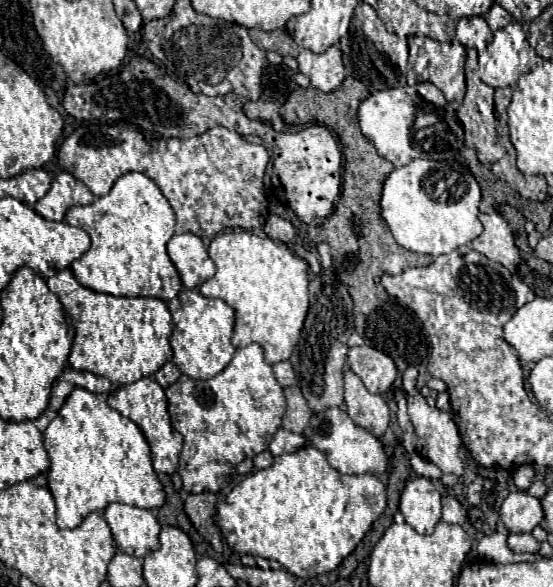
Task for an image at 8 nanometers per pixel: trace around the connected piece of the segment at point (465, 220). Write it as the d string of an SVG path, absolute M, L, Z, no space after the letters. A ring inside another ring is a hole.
M412 160L390 172L382 190L382 218L386 220L394 240L418 254L450 254L462 244L470 244L480 236L478 220L480 186L466 166L460 162Z

